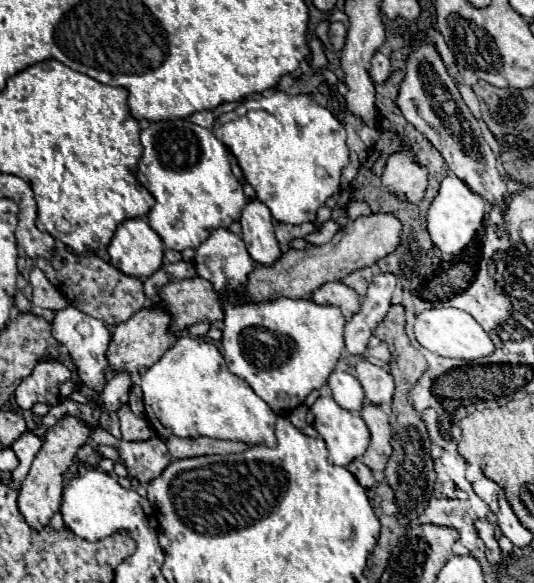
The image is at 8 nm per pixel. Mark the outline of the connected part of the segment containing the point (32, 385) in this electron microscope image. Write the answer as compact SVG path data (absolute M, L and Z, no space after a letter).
M42 360L34 372L16 388L16 402L20 408L32 408L36 402L58 404L58 384L70 380L70 370L58 360Z

